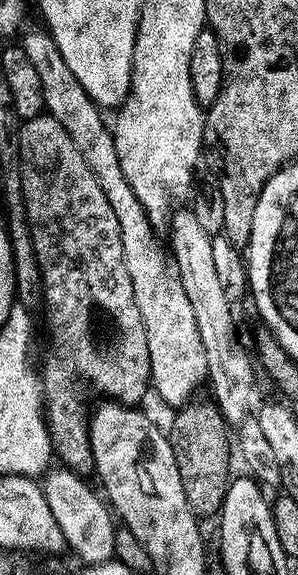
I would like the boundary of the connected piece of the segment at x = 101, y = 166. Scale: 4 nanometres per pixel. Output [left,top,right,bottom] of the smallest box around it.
[18,27,208,410]

